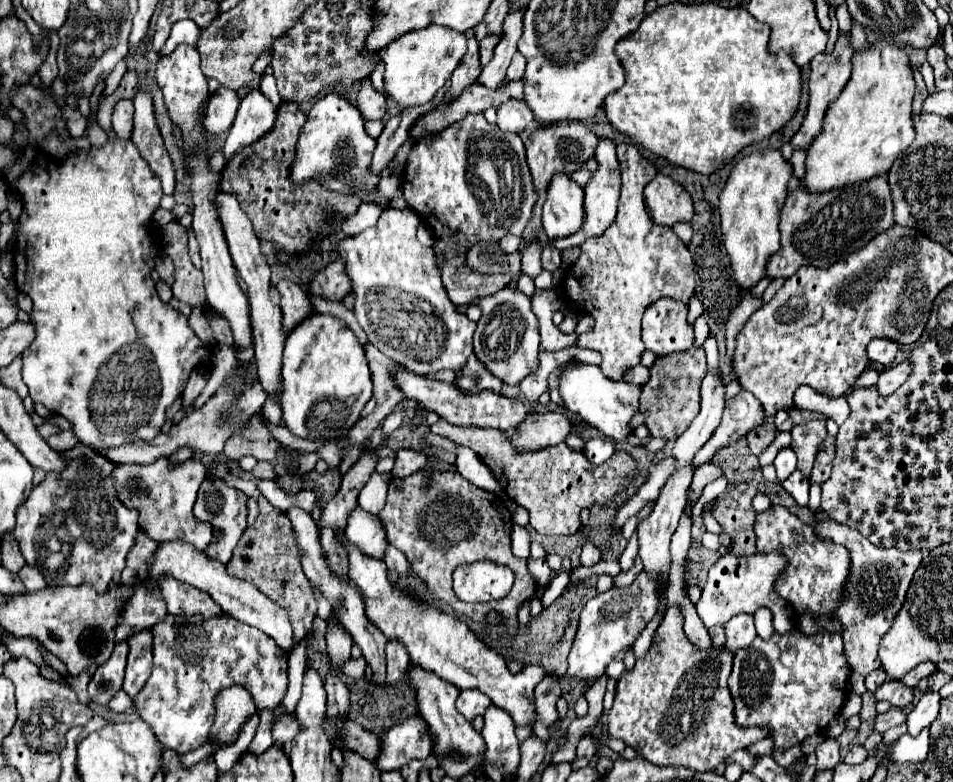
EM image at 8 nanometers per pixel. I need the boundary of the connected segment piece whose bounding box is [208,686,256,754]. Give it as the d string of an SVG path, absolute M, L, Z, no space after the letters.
M230 686L222 690L216 698L216 720L212 726L212 734L208 736L208 742L214 744L212 754L222 746L234 744L242 730L242 724L248 722L248 718L254 714L256 706L246 688Z

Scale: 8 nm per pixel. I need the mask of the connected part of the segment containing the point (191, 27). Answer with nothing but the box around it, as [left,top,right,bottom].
[158,20,200,56]

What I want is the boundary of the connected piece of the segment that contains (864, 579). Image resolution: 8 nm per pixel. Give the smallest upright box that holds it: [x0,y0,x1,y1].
[814,520,922,676]

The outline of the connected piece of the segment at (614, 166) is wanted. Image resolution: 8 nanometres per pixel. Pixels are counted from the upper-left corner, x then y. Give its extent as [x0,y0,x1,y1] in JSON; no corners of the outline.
[550,138,620,251]

